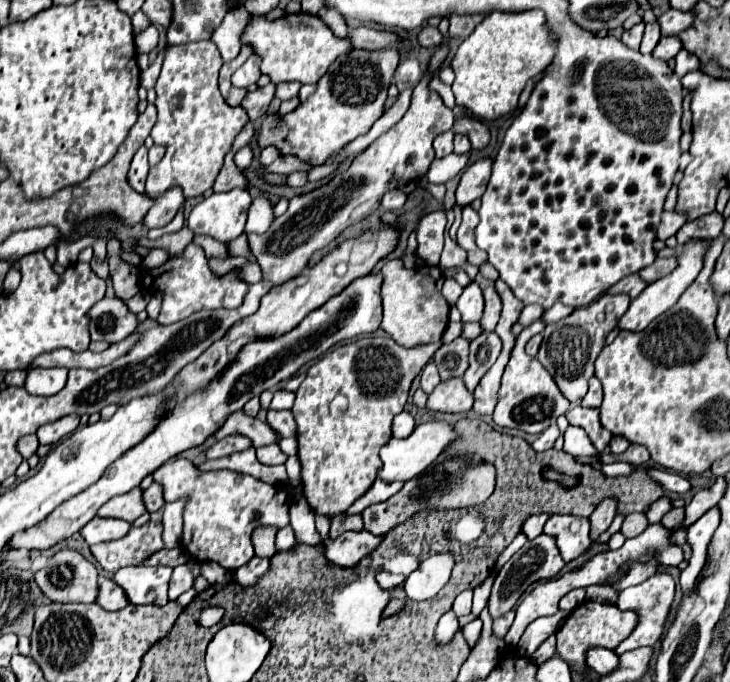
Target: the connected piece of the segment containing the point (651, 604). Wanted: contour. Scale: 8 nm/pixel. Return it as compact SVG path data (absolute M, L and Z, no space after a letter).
M665 574L665 600L647 600L647 602L619 602L619 610L633 610L639 620L635 630L615 648L621 656L623 652L635 650L639 646L653 646L661 640L665 630L665 620L673 602L675 582L671 576Z

